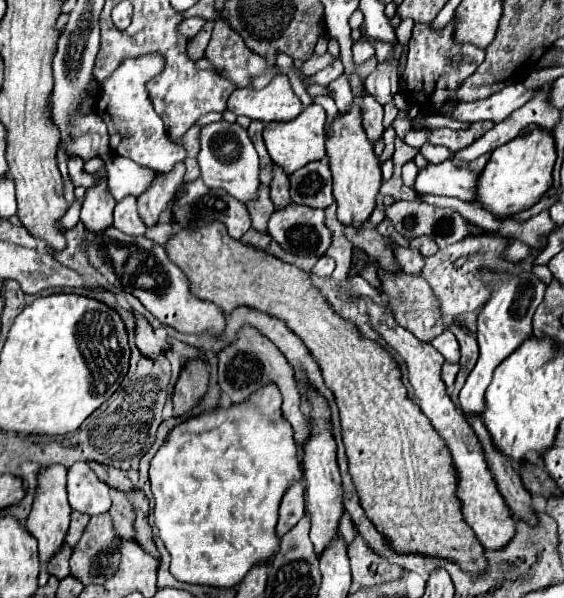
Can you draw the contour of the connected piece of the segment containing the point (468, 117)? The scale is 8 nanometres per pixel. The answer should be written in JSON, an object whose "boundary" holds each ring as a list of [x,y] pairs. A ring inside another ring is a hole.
{"boundary":[[[522,83],[508,85],[502,91],[490,95],[488,99],[474,101],[474,103],[458,103],[458,107],[454,109],[452,115],[458,121],[484,121],[484,119],[488,119],[492,123],[500,123],[512,111],[522,107],[522,103],[532,99],[534,93],[536,91],[524,89]]]}

